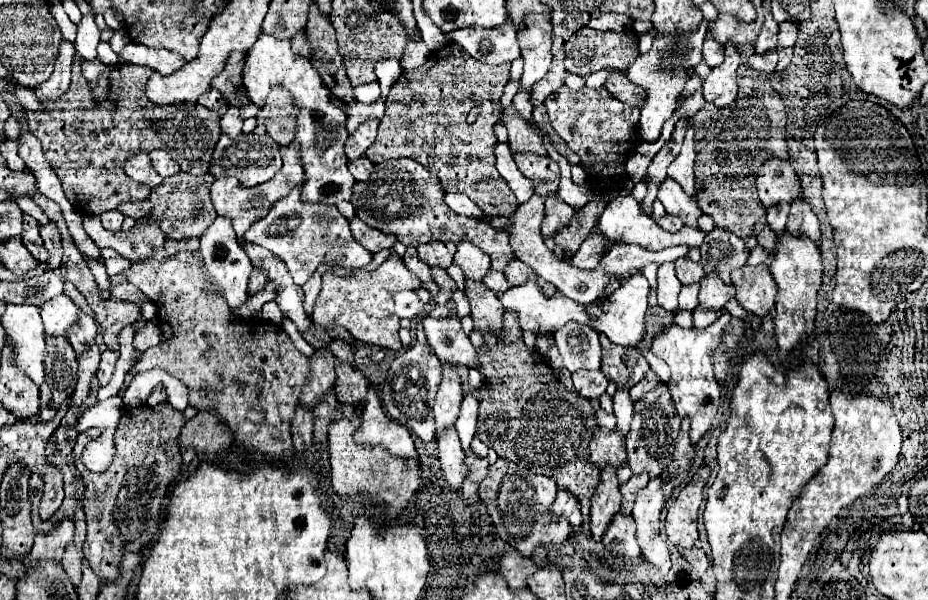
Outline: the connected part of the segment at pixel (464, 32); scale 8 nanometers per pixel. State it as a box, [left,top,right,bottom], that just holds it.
[447,19,521,65]

